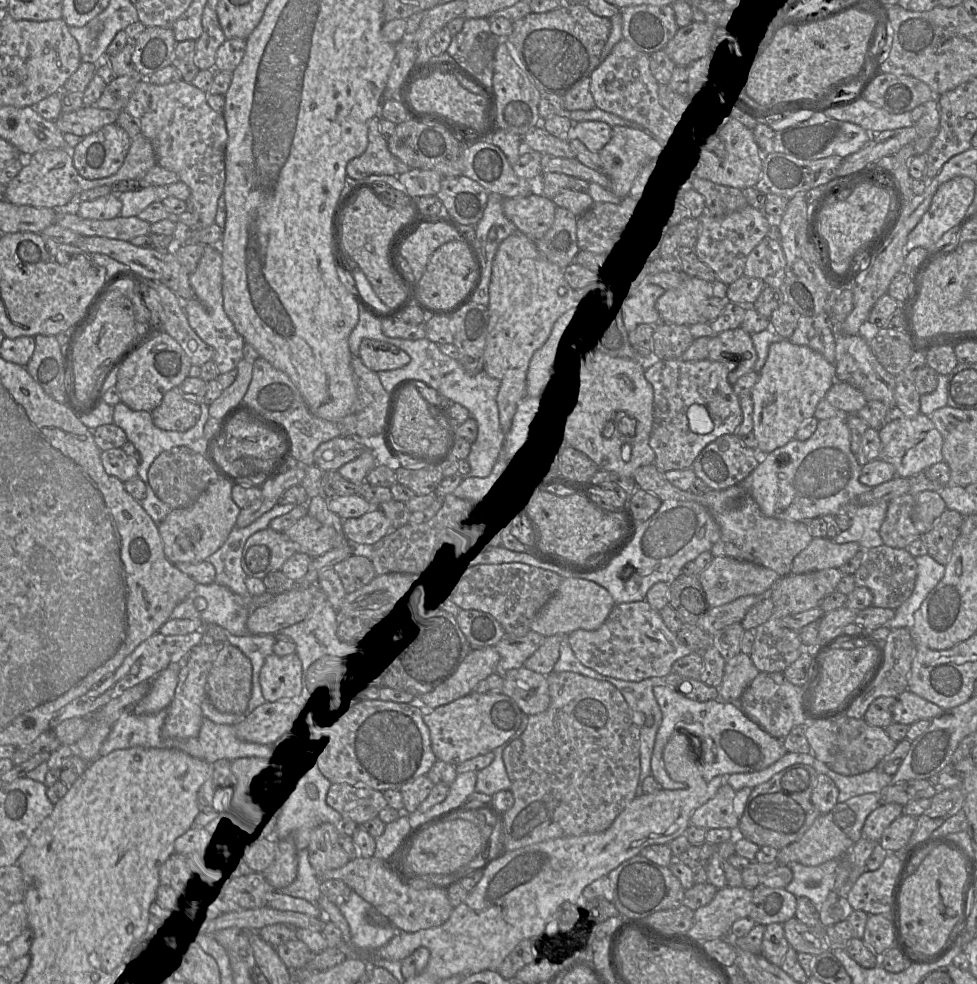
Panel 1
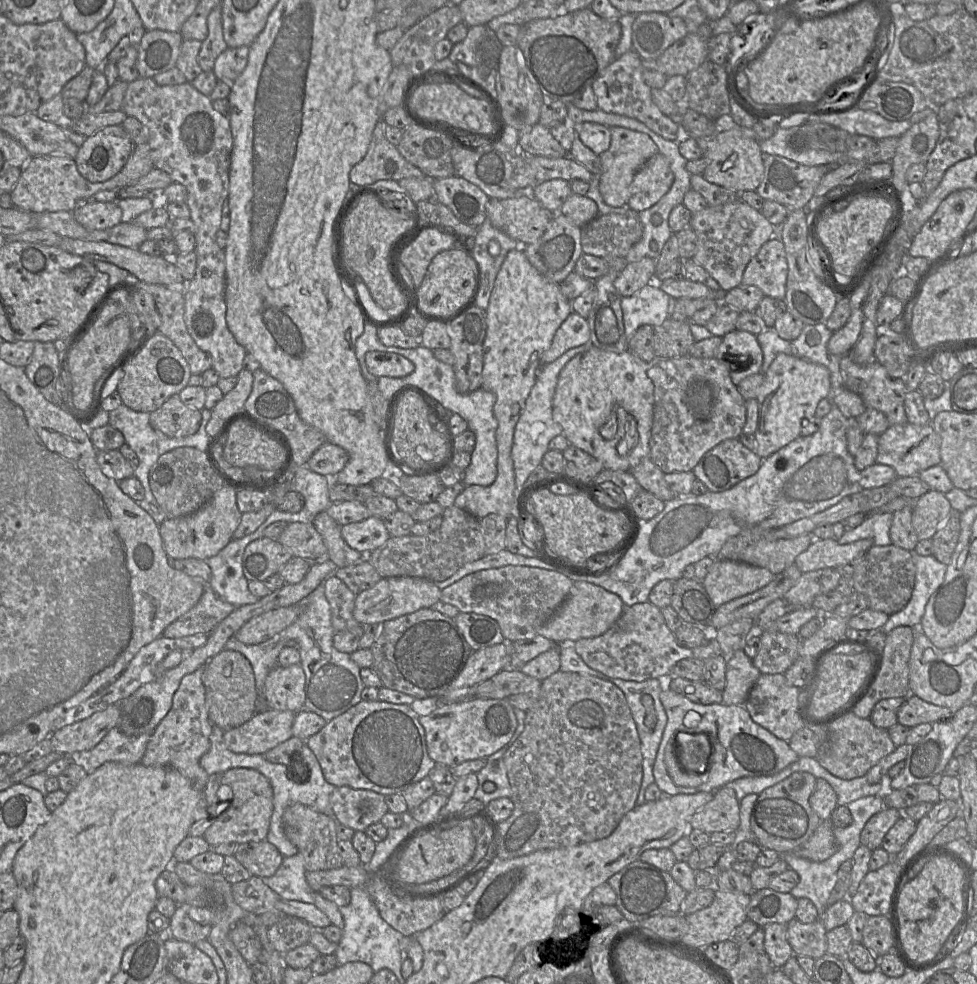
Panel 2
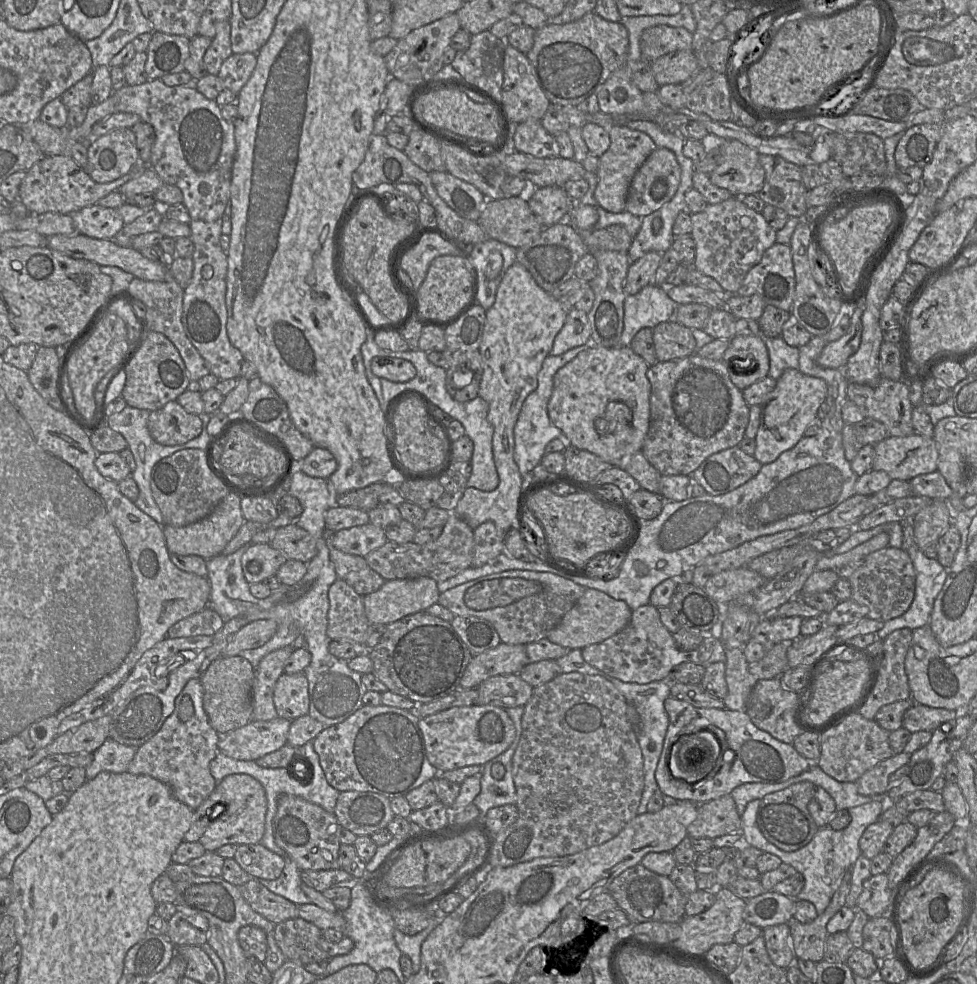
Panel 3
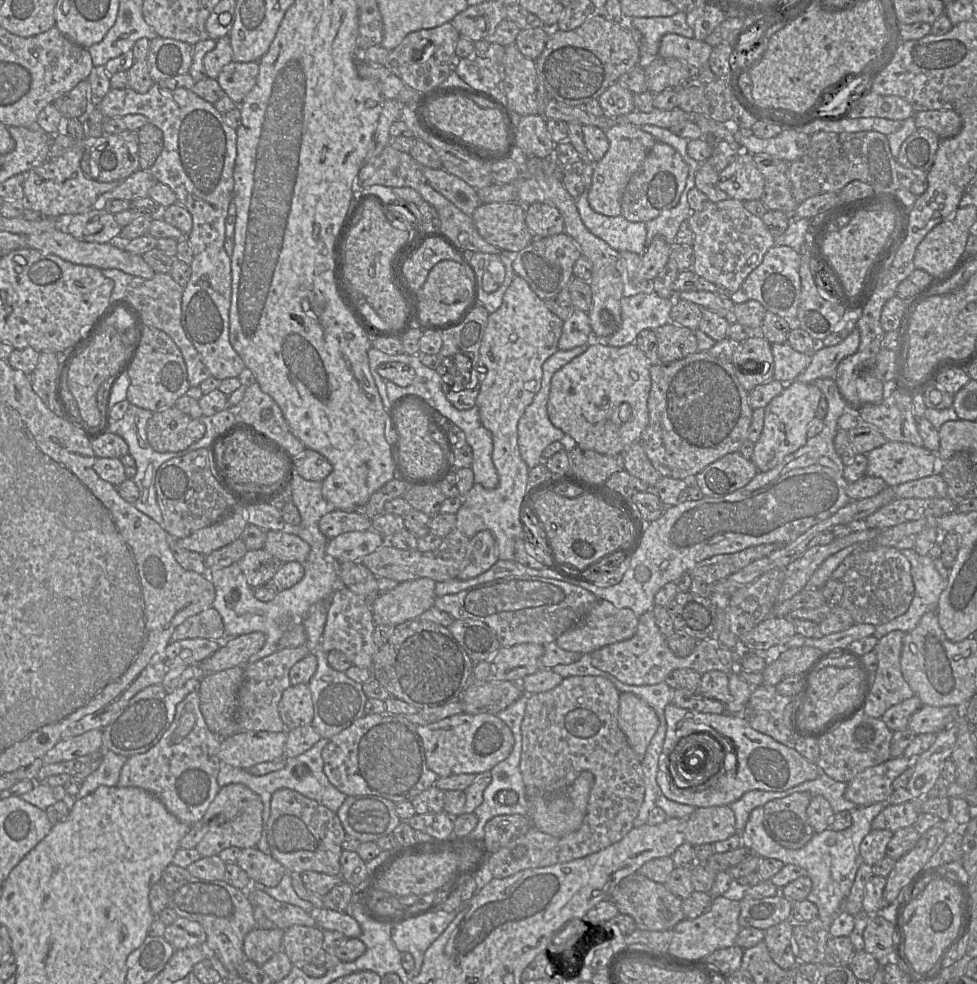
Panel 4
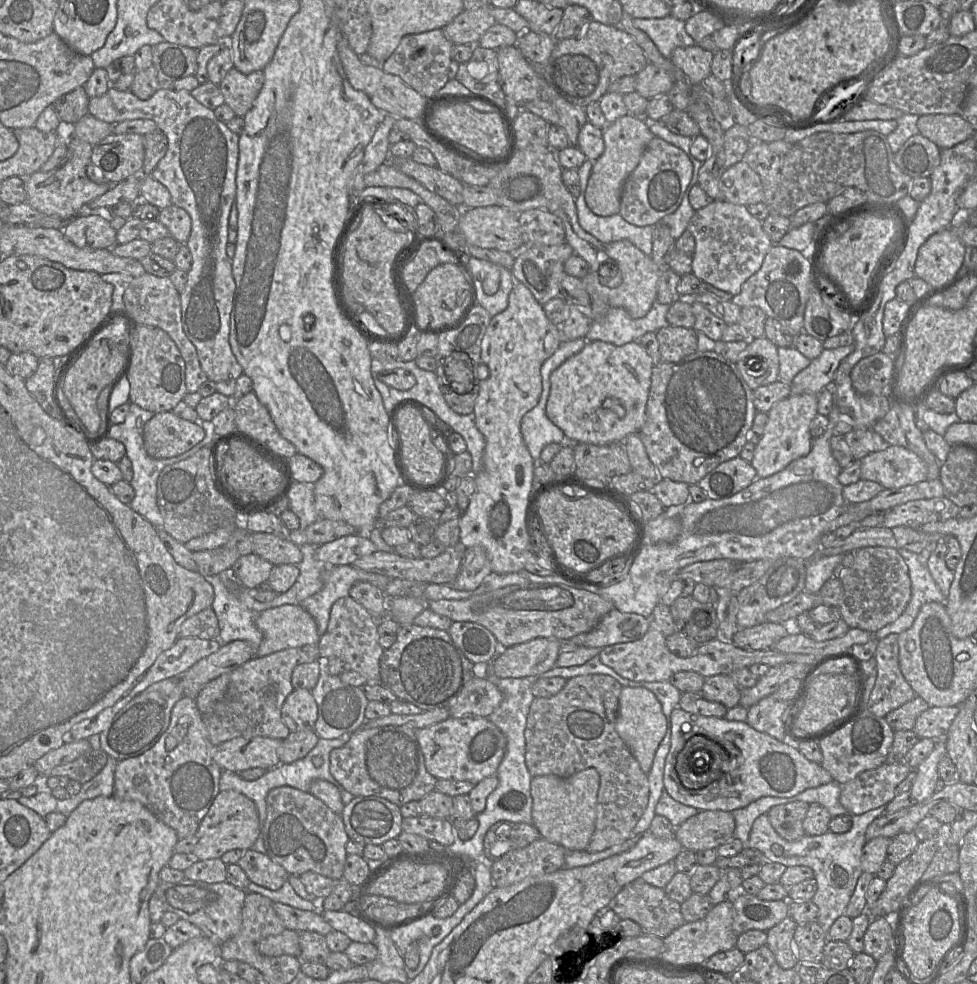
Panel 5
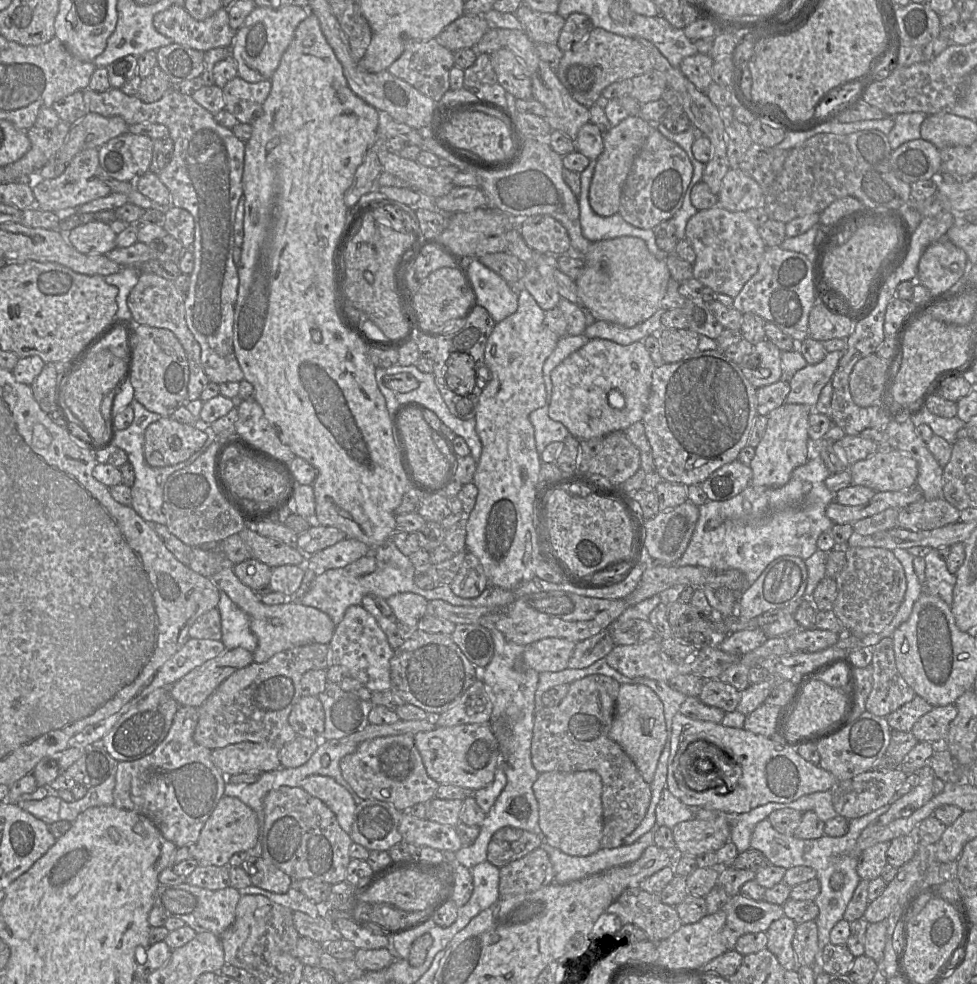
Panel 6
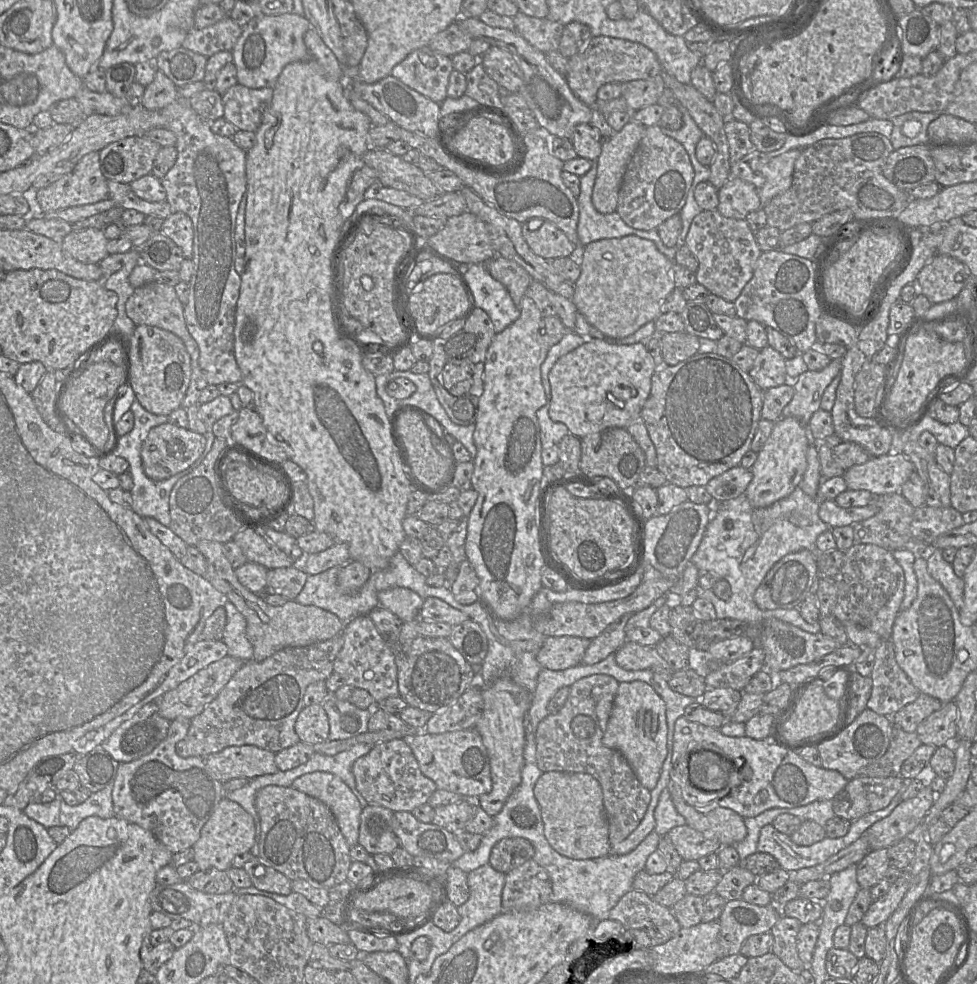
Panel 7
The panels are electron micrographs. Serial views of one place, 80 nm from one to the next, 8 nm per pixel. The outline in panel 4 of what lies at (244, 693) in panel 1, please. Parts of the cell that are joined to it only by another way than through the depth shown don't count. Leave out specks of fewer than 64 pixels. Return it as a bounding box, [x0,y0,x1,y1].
[198,665,245,738]

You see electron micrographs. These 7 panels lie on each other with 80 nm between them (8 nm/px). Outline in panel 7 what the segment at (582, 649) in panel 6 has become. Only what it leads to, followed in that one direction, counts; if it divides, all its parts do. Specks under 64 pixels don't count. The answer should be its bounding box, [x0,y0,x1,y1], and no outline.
[581,614,631,665]

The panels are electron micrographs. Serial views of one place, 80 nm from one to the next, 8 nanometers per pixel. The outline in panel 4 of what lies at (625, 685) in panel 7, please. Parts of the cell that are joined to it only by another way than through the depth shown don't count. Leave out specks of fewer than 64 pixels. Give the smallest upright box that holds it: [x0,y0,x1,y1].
[618,692,659,761]

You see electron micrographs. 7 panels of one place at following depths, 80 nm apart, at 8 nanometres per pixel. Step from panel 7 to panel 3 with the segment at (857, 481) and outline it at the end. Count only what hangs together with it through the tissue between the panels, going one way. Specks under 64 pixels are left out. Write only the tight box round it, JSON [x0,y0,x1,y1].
[873,433,938,481]

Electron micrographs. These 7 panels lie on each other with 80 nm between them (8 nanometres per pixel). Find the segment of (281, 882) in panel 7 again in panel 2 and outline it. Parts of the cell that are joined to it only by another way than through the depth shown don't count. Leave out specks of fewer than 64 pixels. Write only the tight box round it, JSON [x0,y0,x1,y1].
[234,839,283,878]

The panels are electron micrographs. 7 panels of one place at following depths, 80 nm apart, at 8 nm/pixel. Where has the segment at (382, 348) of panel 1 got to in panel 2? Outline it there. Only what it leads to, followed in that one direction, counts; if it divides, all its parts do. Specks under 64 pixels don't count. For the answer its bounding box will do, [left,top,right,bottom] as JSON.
[365,351,414,378]

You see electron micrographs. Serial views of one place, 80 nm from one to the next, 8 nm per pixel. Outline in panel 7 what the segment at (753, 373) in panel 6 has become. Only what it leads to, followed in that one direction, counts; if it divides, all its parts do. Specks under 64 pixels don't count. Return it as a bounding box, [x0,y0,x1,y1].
[748,345,786,391]

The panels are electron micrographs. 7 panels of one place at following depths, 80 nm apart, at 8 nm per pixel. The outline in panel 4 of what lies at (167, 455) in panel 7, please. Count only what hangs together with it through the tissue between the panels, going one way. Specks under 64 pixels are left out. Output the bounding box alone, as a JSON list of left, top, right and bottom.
[146,406,205,452]

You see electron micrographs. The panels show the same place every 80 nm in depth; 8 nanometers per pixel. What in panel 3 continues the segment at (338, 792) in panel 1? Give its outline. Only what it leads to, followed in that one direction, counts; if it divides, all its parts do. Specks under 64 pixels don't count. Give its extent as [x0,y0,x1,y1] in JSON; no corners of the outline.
[334,791,395,836]

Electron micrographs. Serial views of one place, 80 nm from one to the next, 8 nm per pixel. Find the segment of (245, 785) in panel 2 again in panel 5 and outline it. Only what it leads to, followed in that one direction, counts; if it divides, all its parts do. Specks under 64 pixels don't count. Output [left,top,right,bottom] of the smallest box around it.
[192,791,260,860]

